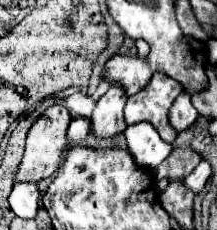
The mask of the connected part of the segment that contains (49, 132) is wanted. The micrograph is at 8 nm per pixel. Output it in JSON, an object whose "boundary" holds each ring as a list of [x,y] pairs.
{"boundary":[[[59,103],[51,105],[45,111],[45,115],[39,121],[35,121],[35,125],[29,129],[29,135],[27,135],[25,155],[23,155],[21,167],[17,171],[17,183],[19,181],[35,181],[37,183],[45,177],[51,177],[59,169],[59,165],[63,161],[63,153],[67,149],[67,127],[71,121],[73,121],[71,113]]]}

